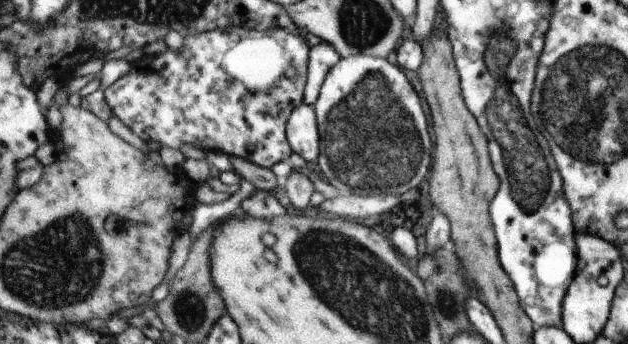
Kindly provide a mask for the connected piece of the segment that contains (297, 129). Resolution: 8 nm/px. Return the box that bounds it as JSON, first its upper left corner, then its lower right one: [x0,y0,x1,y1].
[285,102,318,162]

